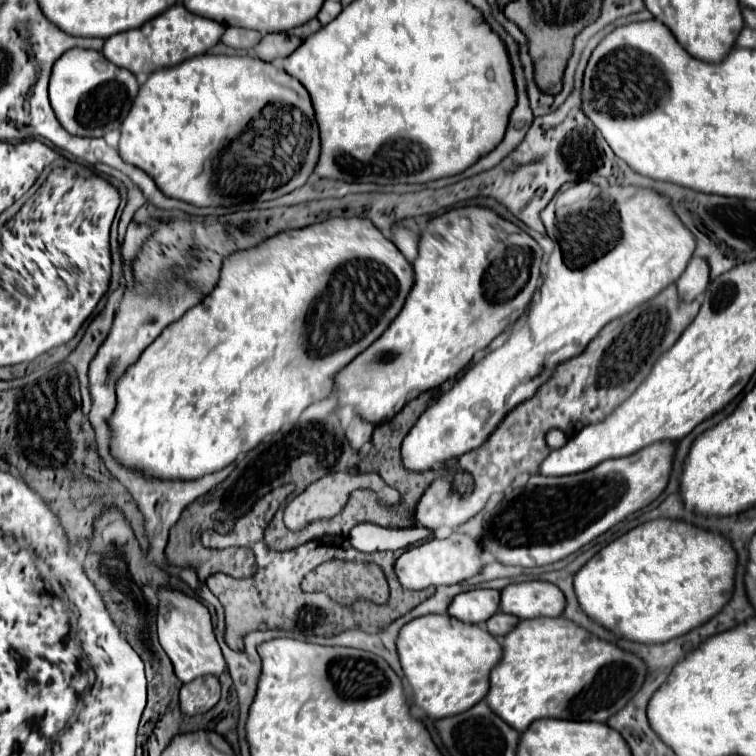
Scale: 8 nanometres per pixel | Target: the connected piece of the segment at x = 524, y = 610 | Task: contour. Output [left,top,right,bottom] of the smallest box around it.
[500,581,564,619]

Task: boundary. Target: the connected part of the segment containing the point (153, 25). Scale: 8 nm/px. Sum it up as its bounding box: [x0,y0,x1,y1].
[102,3,226,75]

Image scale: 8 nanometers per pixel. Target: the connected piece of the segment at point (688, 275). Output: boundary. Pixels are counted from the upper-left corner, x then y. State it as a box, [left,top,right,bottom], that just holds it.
[676,257,710,301]

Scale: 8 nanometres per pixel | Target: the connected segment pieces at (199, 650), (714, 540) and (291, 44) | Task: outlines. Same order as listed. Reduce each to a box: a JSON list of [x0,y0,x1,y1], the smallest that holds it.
[[156,587,226,683],[574,519,738,643],[256,33,302,63]]

